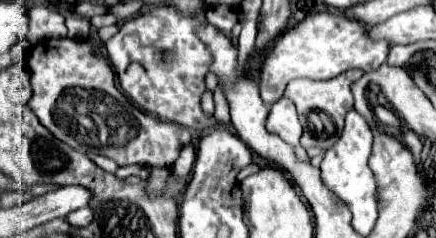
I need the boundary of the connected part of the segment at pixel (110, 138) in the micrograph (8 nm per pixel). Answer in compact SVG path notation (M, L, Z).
M49 39L32 47L27 59L33 97L31 111L39 123L69 147L113 159L119 167L143 163L171 167L183 145L191 143L191 131L171 121L143 115L113 83L113 69L93 41Z

